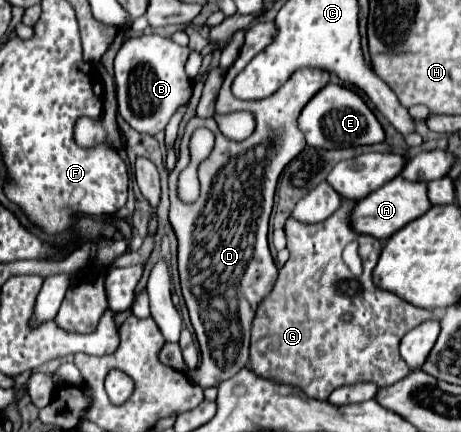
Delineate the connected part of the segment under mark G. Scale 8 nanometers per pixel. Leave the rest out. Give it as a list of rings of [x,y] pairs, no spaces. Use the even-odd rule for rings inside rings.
[[[343,202],[343,206],[327,220],[315,226],[299,226],[299,222],[287,222],[287,248],[291,252],[289,260],[279,270],[273,290],[257,306],[253,326],[251,326],[251,358],[249,370],[261,378],[271,378],[279,384],[289,384],[303,390],[309,398],[327,400],[331,390],[351,382],[375,382],[377,386],[391,386],[409,374],[407,362],[399,354],[401,338],[419,322],[433,318],[429,310],[415,308],[395,294],[379,290],[371,282],[371,270],[379,260],[383,244],[371,236],[357,236],[351,232],[349,214],[355,202]],[[357,240],[359,256],[363,260],[363,274],[353,276],[341,260],[343,248]]]

